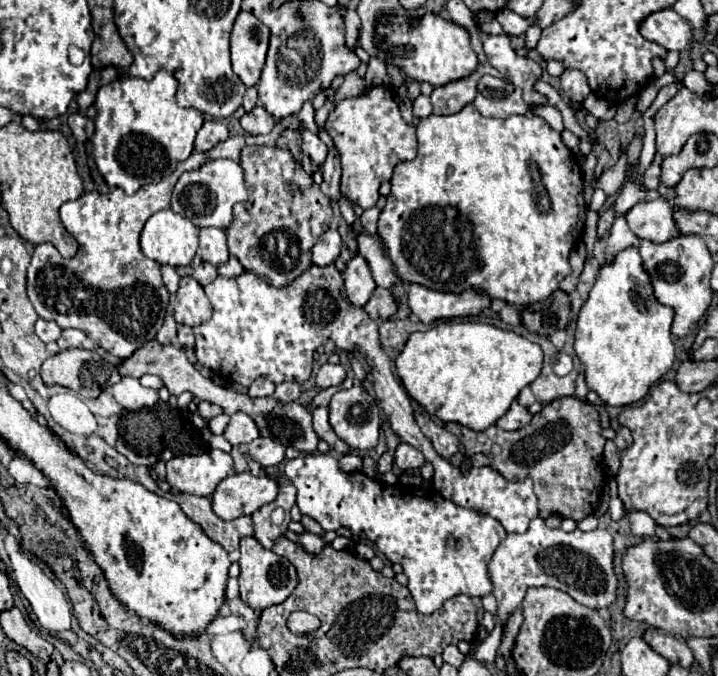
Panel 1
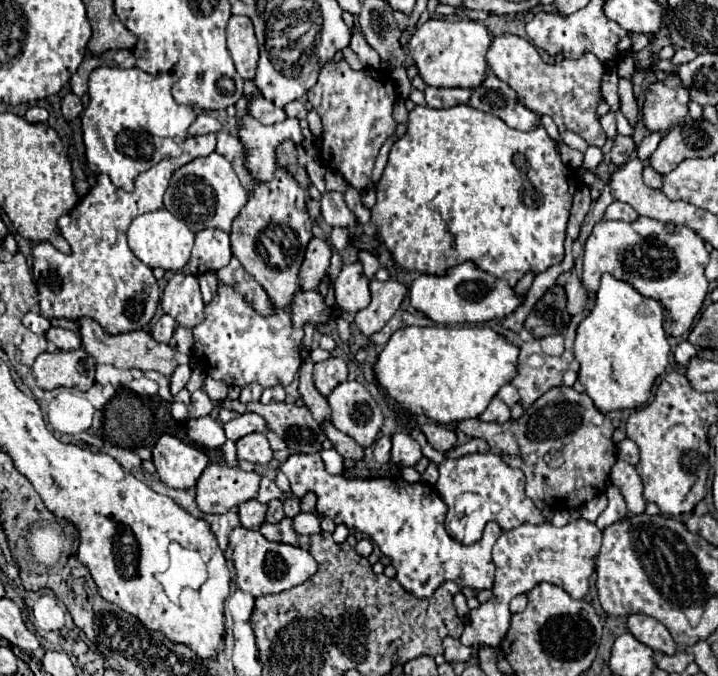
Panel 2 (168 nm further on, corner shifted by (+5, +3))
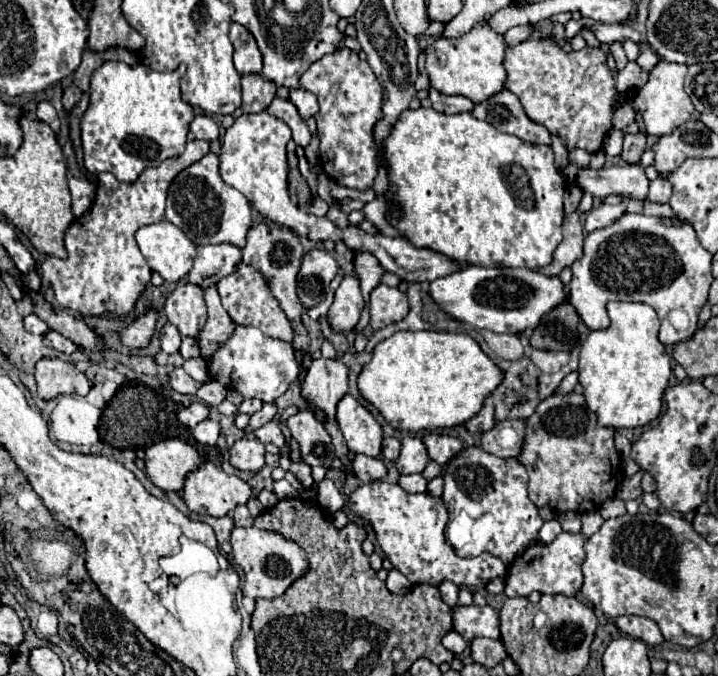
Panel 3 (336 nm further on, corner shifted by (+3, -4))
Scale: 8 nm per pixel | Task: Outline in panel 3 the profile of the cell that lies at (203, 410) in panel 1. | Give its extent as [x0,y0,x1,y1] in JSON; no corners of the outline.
[179,403,209,427]

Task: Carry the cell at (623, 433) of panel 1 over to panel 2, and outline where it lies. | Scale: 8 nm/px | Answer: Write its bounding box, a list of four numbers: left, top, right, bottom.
[617,438,639,466]

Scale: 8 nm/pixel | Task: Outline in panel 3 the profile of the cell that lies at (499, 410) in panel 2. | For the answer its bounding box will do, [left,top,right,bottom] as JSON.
[465,405,495,433]

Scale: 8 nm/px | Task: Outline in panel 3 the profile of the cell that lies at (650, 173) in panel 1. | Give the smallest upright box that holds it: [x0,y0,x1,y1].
[649,177,671,203]

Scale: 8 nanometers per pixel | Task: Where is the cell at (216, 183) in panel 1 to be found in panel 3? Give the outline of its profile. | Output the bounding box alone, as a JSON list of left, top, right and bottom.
[165,153,251,247]

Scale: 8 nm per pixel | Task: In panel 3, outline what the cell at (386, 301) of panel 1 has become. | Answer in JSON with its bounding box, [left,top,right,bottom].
[369,285,409,331]

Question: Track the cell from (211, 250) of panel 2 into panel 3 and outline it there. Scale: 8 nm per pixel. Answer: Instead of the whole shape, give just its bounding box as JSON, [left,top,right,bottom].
[187,245,241,289]

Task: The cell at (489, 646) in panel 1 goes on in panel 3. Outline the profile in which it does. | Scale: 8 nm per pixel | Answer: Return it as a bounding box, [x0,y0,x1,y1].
[443,631,467,655]

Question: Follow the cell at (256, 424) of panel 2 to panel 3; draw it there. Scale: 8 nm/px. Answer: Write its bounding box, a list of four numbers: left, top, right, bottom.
[245,421,285,447]

